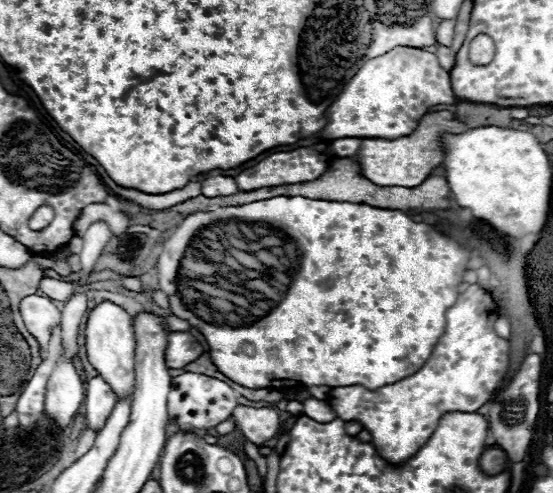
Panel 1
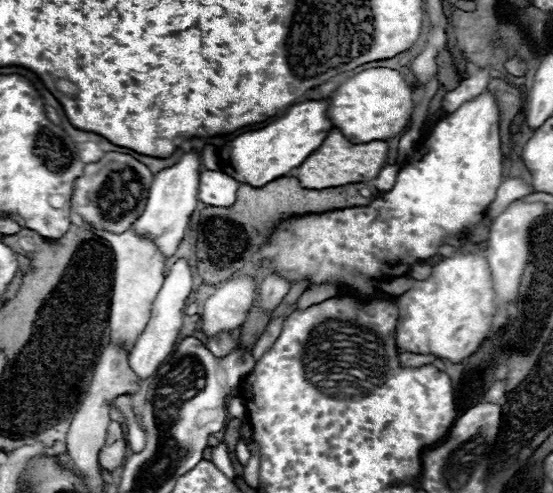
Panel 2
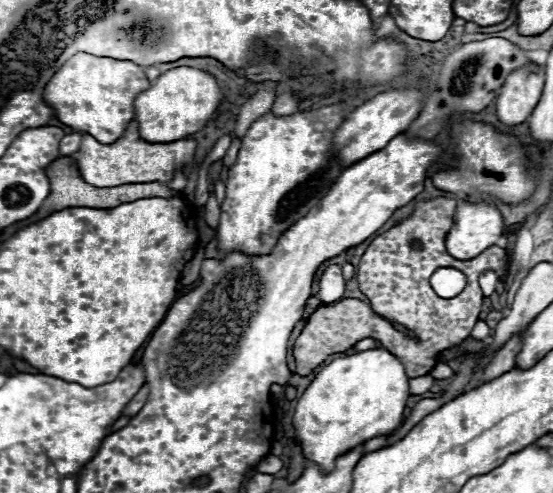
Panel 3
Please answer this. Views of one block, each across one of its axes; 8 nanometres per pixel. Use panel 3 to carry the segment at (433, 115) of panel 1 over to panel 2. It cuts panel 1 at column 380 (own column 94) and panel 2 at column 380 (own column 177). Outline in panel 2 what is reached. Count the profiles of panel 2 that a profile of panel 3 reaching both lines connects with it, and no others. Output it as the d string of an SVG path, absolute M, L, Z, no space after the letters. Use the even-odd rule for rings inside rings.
M334 128L324 144L314 150L300 166L296 172L296 178L304 188L332 188L332 186L344 186L352 182L370 182L378 178L380 170L386 166L388 158L388 144L382 140L372 140L368 144L352 144L346 140L346 136Z

